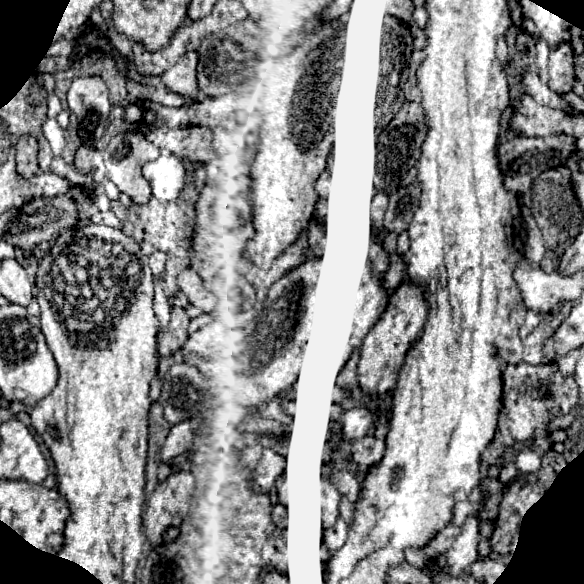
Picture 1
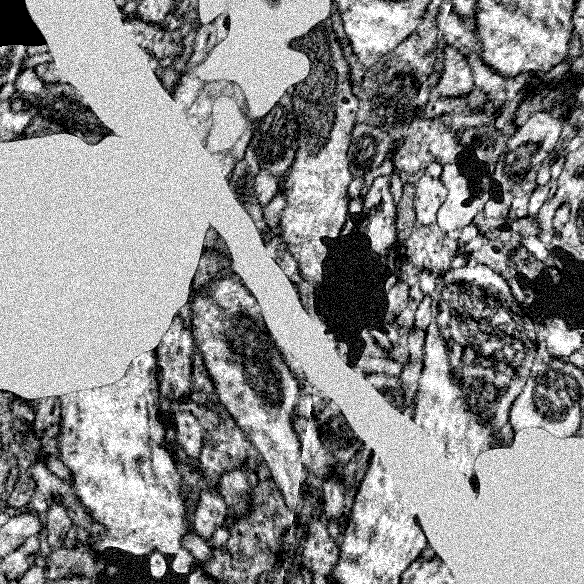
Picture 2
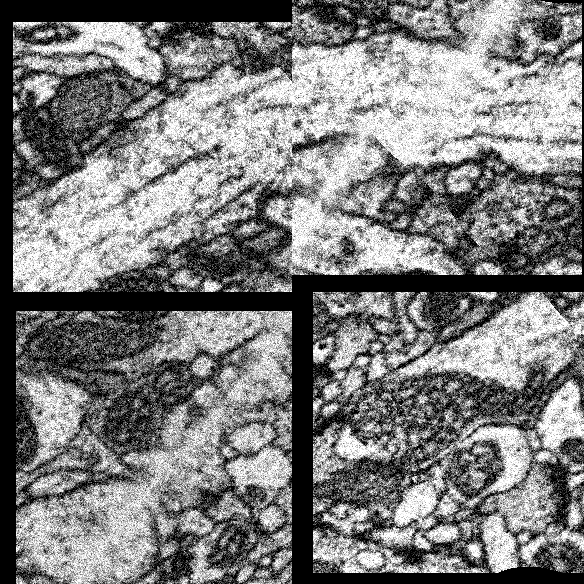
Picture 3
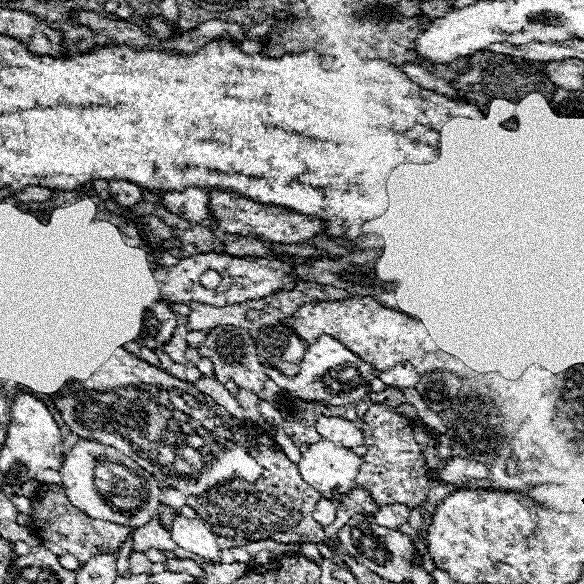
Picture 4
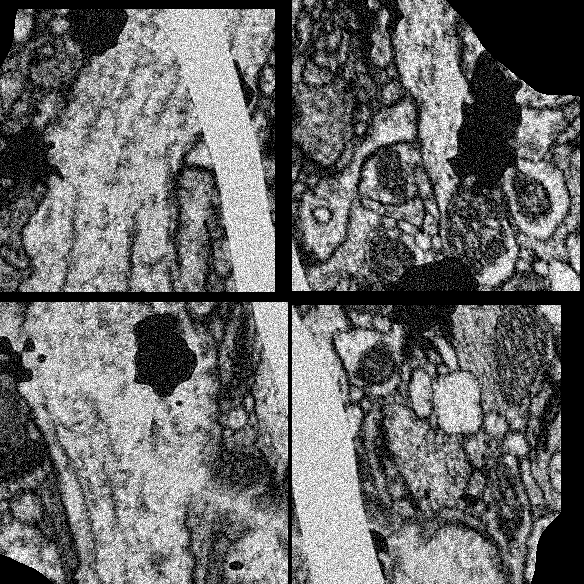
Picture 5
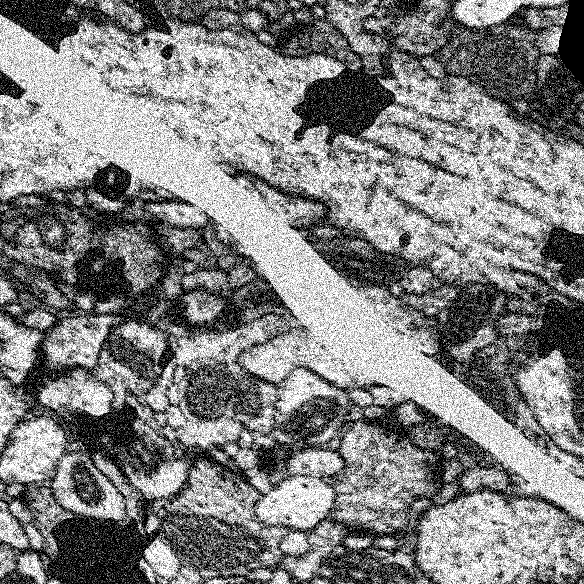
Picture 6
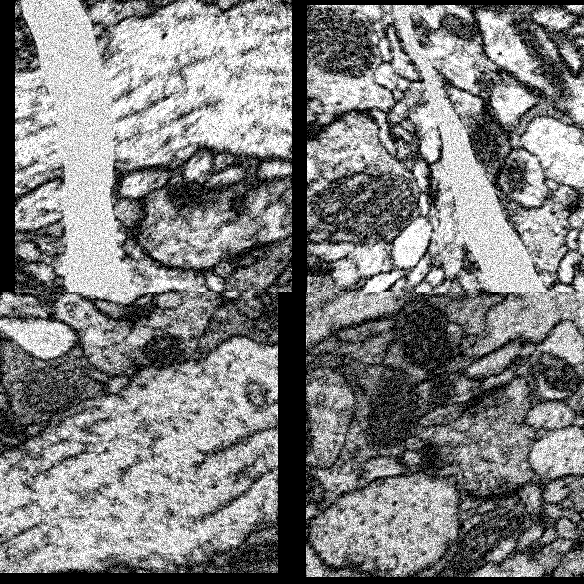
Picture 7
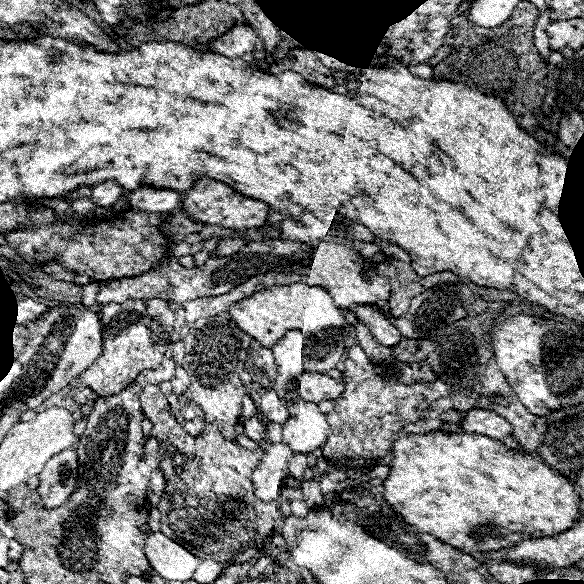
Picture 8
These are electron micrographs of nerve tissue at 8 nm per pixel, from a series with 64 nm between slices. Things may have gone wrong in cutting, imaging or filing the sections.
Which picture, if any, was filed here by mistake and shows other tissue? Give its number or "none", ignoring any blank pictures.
none

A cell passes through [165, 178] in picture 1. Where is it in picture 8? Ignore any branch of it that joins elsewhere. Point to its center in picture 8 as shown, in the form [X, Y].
[313, 387]

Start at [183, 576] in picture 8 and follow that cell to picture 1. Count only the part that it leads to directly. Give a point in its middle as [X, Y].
[11, 279]

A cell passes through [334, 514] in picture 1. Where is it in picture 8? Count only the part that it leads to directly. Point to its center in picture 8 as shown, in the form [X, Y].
[106, 195]

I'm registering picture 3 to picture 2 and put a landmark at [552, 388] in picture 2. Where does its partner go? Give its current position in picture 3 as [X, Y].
[468, 470]

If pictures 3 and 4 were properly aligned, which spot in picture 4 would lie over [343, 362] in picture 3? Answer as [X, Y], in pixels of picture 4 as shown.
[249, 379]

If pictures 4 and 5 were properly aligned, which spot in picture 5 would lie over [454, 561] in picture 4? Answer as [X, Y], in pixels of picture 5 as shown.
[488, 573]

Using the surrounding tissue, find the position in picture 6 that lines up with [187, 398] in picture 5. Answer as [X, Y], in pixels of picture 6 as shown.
[420, 225]

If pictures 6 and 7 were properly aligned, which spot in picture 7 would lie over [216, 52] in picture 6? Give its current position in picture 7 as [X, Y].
[145, 40]

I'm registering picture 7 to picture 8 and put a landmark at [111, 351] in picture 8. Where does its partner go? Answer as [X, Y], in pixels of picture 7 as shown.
[475, 56]

